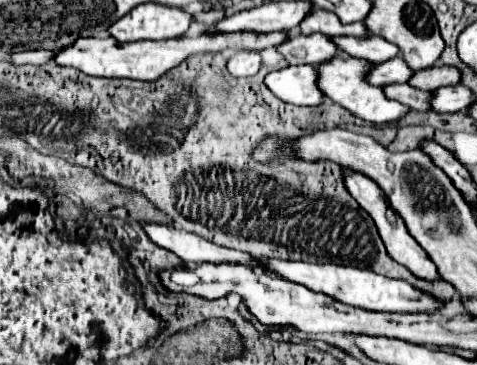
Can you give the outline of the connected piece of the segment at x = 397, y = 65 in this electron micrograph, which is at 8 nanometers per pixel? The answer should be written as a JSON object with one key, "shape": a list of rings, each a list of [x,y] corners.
{"shape":[[[394,57],[386,63],[380,63],[372,69],[368,81],[372,85],[392,85],[392,83],[408,83],[410,77],[414,75],[414,71],[406,65],[406,61],[402,57]]]}

